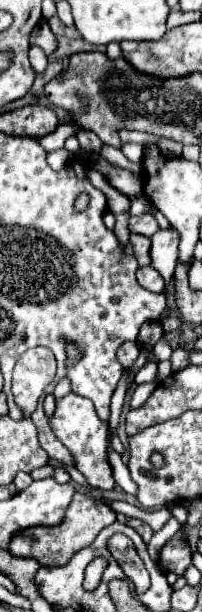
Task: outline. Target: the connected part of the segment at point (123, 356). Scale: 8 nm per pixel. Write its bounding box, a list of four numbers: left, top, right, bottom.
[117,342,139,369]

